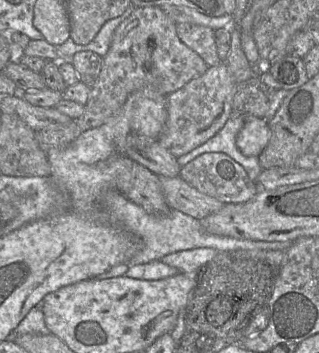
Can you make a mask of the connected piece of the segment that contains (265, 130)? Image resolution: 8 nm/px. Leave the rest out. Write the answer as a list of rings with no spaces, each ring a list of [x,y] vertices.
[[[249,116],[236,137],[236,145],[245,156],[259,156],[270,138],[270,129],[265,118]]]

